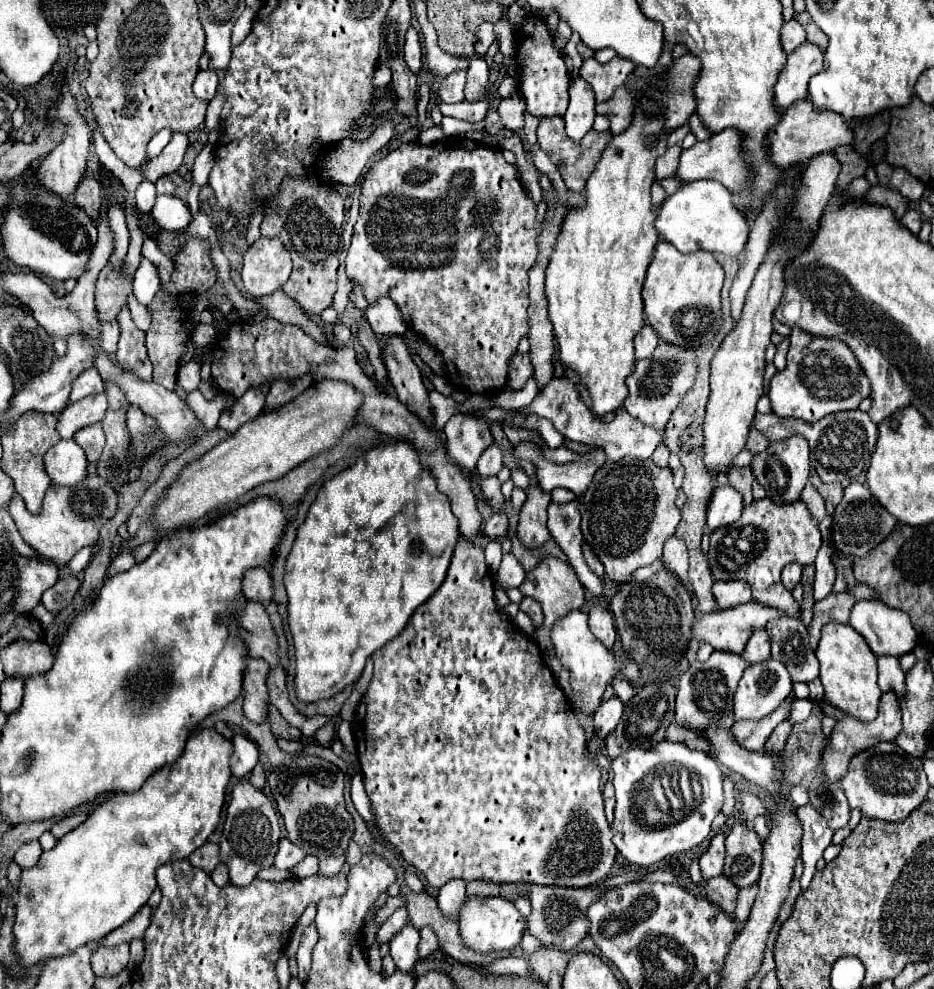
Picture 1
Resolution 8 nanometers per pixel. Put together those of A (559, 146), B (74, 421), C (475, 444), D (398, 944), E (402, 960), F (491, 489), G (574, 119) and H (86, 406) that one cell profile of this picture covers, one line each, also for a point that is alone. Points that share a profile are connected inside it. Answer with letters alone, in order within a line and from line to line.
A
B H
C
D E
F
G

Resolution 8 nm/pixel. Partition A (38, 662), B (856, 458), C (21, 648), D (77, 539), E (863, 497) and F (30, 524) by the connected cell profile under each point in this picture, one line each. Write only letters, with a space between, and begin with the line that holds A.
A C
B
D F
E

